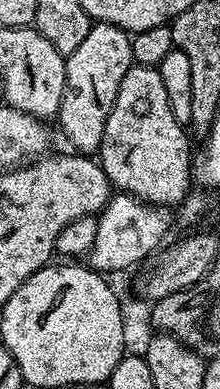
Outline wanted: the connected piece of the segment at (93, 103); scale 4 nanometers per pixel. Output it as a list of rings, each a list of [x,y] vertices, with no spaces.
[[[100,21],[92,24],[89,35],[85,35],[77,51],[73,51],[65,60],[65,91],[59,104],[57,122],[76,154],[95,155],[99,151],[109,111],[113,111],[121,79],[125,79],[133,64],[131,38],[127,30]]]

